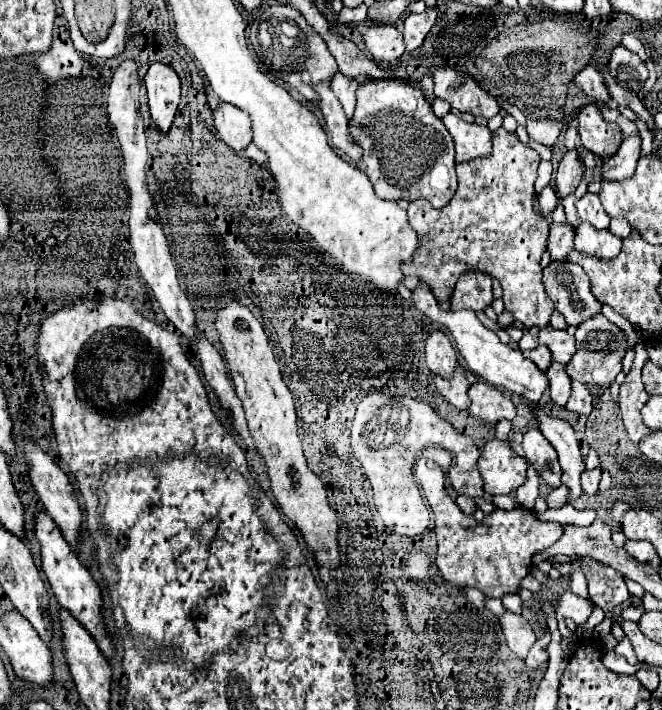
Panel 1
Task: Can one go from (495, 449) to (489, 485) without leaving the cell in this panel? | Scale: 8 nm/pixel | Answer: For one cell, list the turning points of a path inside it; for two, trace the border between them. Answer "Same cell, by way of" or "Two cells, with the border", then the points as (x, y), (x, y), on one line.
Same cell, by way of (491, 484)

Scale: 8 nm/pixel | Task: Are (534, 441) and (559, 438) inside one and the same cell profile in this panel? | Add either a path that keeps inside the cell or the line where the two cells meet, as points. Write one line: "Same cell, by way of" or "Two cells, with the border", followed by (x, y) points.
Two cells, with the border (535, 426), (540, 429), (540, 432), (550, 441), (550, 444), (552, 444), (557, 452), (557, 457), (562, 467), (562, 484)

